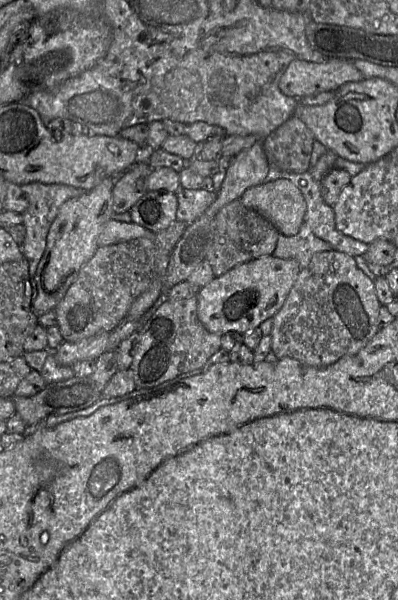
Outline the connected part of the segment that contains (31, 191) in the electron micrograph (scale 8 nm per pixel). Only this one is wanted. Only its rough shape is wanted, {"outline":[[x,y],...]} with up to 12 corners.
{"outline":[[65,184],[20,186],[29,201],[21,244],[34,276],[60,206],[86,190]]}

